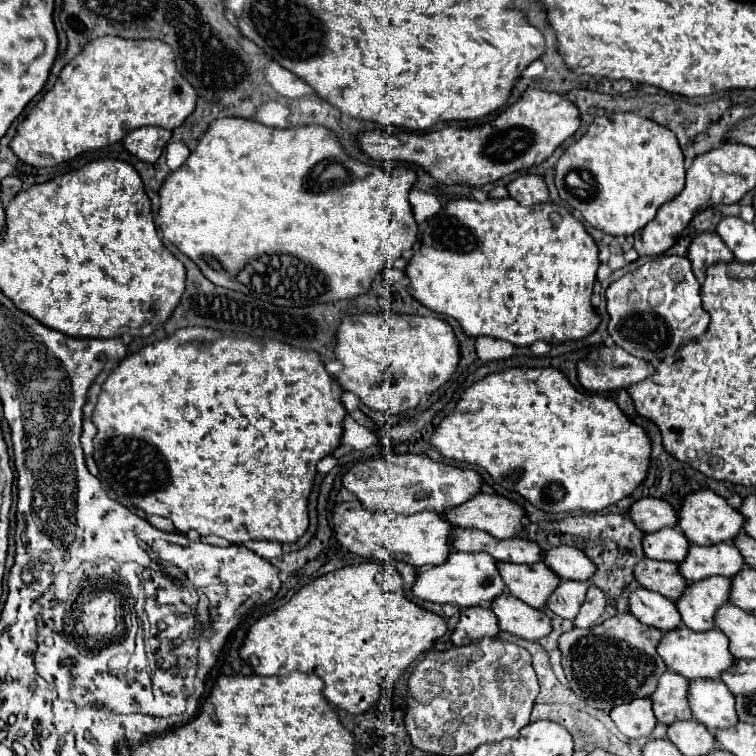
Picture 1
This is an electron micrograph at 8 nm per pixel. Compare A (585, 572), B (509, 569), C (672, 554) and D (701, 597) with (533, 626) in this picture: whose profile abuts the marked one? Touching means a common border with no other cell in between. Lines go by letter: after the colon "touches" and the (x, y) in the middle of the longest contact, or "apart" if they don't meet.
A: apart
B: touches (523, 601)
C: apart
D: apart

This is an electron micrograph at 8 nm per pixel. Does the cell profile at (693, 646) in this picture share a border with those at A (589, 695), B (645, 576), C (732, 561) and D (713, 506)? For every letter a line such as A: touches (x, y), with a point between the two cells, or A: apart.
A: touches (658, 652)
B: apart
C: apart
D: apart

